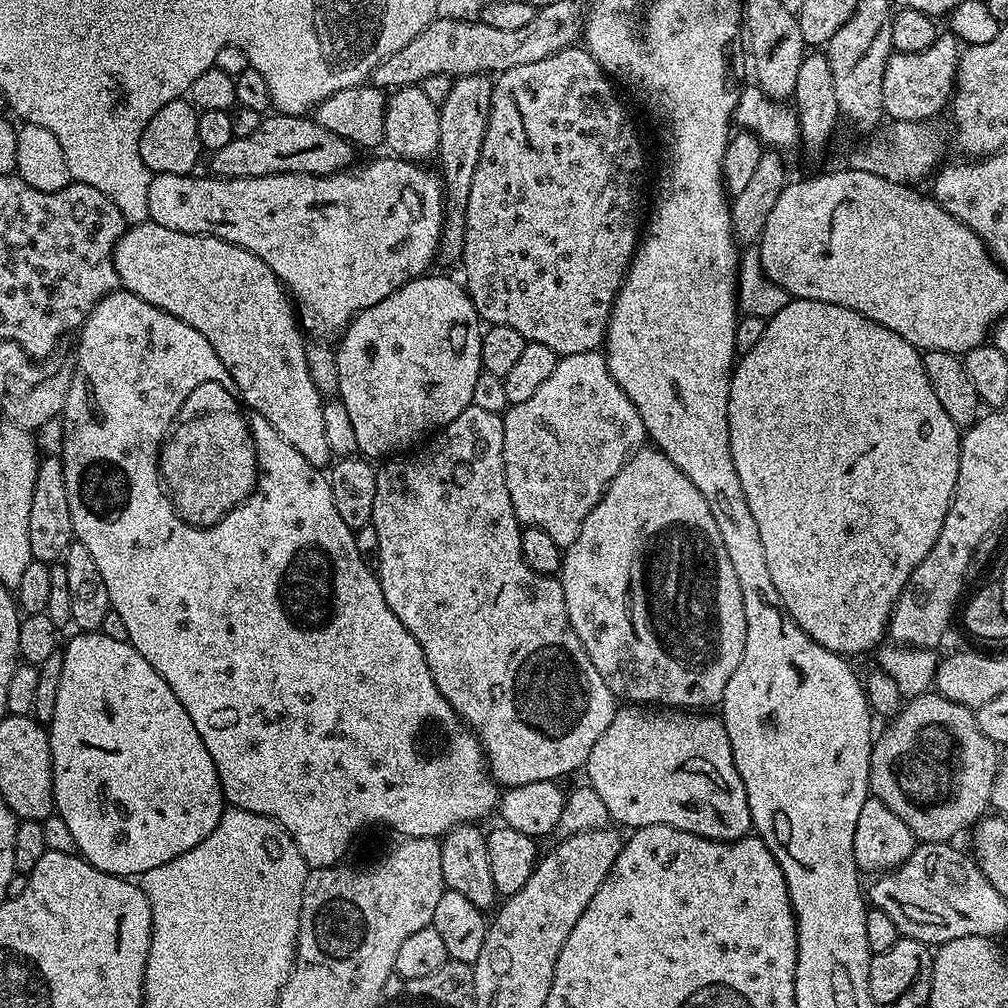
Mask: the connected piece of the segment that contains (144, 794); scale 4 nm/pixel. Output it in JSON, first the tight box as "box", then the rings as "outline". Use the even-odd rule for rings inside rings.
{"box":[47,631,226,878],"outline":[[[102,631],[75,633],[76,637],[63,645],[64,661],[62,662],[62,682],[58,682],[58,702],[54,702],[54,718],[47,725],[50,754],[52,755],[52,785],[54,786],[55,815],[60,816],[75,844],[75,851],[91,862],[98,870],[111,876],[139,878],[146,870],[154,870],[154,866],[162,866],[178,854],[184,854],[202,838],[206,838],[218,826],[222,814],[226,810],[224,792],[220,789],[220,779],[214,766],[214,758],[210,758],[210,750],[206,750],[206,742],[202,742],[202,734],[194,730],[194,722],[190,722],[190,714],[174,698],[174,690],[166,686],[162,674],[134,650],[127,640],[110,638]]]}

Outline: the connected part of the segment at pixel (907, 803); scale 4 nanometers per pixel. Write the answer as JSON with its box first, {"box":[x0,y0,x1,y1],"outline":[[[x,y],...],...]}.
{"box":[868,690,1001,844],"outline":[[[929,690],[911,697],[887,724],[888,729],[875,737],[872,746],[868,787],[875,799],[890,806],[890,810],[910,826],[917,841],[925,844],[951,841],[951,836],[958,835],[964,827],[975,825],[989,811],[990,790],[994,786],[1001,753],[997,744],[982,734],[973,709],[950,702],[950,698]]]}

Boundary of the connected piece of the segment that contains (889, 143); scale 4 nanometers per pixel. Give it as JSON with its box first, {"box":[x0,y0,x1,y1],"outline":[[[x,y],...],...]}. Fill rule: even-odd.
{"box":[849,120,946,186],"outline":[[[895,120],[889,123],[884,140],[872,142],[854,151],[849,167],[866,170],[867,173],[878,174],[890,181],[909,186],[933,175],[941,163],[940,158],[946,150],[946,134],[938,122],[917,120]]]}

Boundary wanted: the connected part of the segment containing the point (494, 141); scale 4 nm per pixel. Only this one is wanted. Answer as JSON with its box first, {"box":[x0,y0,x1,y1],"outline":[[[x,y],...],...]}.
{"box":[462,46,644,357],"outline":[[[573,46],[564,48],[558,54],[550,54],[542,58],[540,62],[526,62],[526,66],[514,66],[510,70],[499,73],[495,77],[492,86],[492,109],[488,115],[488,125],[486,126],[486,138],[482,142],[482,150],[478,158],[478,166],[474,170],[474,182],[470,186],[470,198],[466,206],[466,230],[464,231],[464,258],[462,269],[464,268],[463,283],[468,290],[468,296],[472,299],[472,304],[476,307],[476,313],[479,314],[481,321],[485,325],[491,326],[510,326],[510,330],[518,330],[526,342],[550,346],[550,350],[556,352],[557,357],[569,356],[570,354],[582,354],[583,352],[597,351],[604,343],[604,335],[608,332],[608,319],[612,313],[612,307],[616,301],[616,295],[620,292],[620,286],[624,282],[624,273],[627,272],[629,264],[632,263],[632,257],[636,255],[638,241],[642,236],[642,220],[640,224],[640,187],[644,184],[644,176],[640,171],[644,168],[644,144],[640,141],[640,136],[636,133],[636,128],[628,124],[624,117],[624,104],[620,101],[621,93],[617,85],[613,83],[610,77],[598,66],[598,62],[591,56],[588,49],[583,46]]]}

